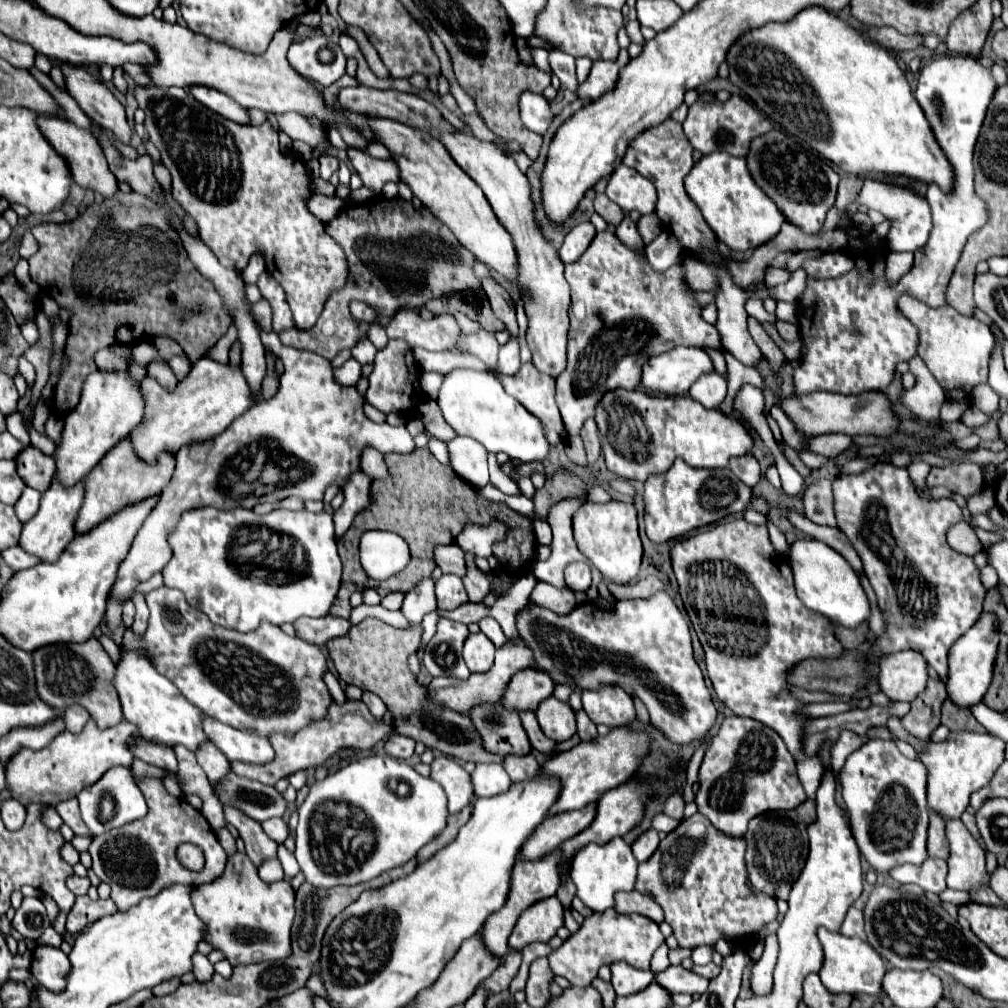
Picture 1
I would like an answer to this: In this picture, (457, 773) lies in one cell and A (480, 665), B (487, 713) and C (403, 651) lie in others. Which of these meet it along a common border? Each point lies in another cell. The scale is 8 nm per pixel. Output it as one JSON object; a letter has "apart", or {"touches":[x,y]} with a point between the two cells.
{"A":"apart","B":"apart","C":{"touches":[449,756]}}

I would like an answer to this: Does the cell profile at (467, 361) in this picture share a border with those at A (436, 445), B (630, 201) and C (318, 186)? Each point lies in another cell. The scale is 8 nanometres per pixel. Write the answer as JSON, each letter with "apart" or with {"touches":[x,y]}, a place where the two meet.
{"A":"apart","B":"apart","C":"apart"}

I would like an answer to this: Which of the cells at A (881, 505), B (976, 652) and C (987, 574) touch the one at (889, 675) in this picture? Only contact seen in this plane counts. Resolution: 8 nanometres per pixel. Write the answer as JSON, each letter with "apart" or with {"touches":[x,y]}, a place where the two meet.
{"A":{"touches":[906,649]},"B":"apart","C":"apart"}

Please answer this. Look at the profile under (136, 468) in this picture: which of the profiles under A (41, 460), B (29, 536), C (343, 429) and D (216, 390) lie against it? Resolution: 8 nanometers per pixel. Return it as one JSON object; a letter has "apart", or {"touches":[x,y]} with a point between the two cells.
{"A":"apart","B":{"touches":[80,507]},"C":{"touches":[170,476]},"D":{"touches":[142,458]}}

